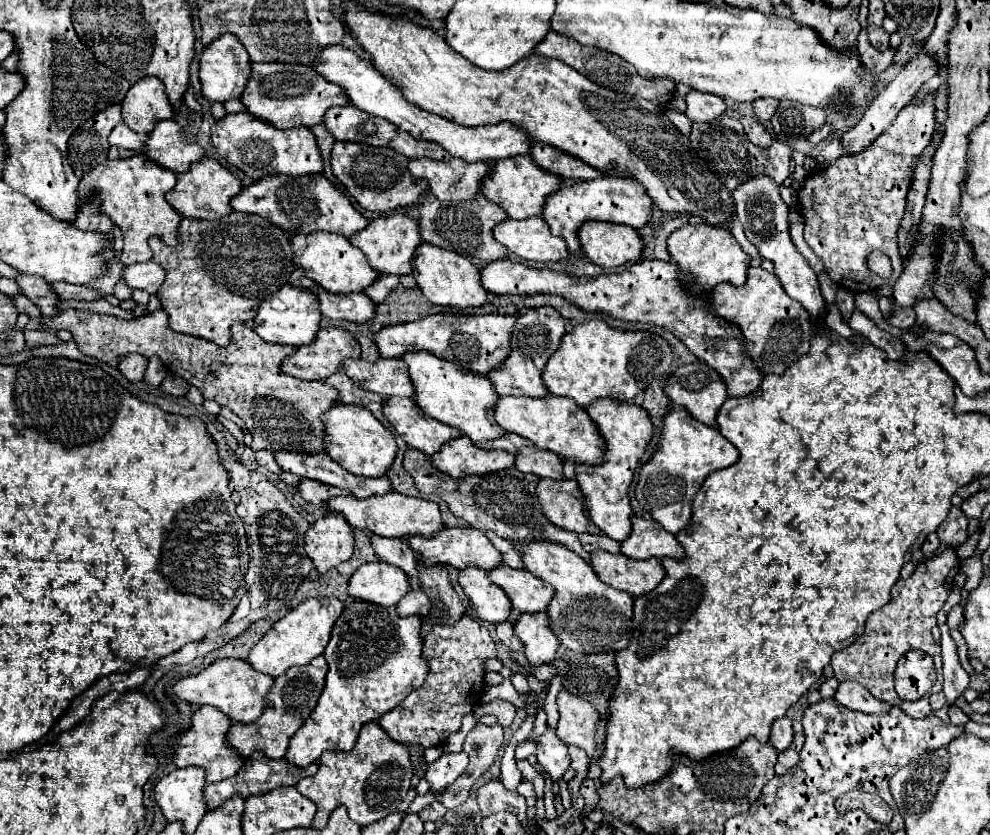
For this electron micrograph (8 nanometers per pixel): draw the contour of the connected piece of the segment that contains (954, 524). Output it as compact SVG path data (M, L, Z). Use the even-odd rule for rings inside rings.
M952 506L946 520L936 530L936 534L938 534L940 544L944 544L948 548L958 548L968 538L968 518L964 516L964 512L960 508Z

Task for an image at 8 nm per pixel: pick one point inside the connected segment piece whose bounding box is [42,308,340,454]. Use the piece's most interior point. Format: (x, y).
(282, 413)

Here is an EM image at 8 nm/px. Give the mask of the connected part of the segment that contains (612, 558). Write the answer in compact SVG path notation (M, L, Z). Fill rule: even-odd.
M596 550L592 552L592 568L600 580L632 596L648 594L664 580L664 568L656 558L634 560L624 554Z

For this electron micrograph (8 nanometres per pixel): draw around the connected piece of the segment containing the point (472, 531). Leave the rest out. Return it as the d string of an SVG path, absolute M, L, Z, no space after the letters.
M444 528L440 534L434 534L432 538L424 538L424 536L412 536L406 538L410 548L422 554L422 560L426 564L436 564L436 562L444 562L450 564L458 570L468 568L470 564L476 564L484 570L492 570L496 566L502 564L502 552L498 552L492 542L486 538L484 532L476 530L476 528Z

